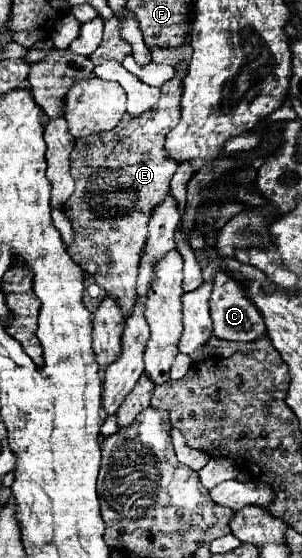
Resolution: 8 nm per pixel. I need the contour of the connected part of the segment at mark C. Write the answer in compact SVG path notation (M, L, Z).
M224 271L214 275L214 289L210 297L210 313L214 321L214 337L226 341L256 341L266 335L266 323L256 305L244 295L242 287L230 279Z

